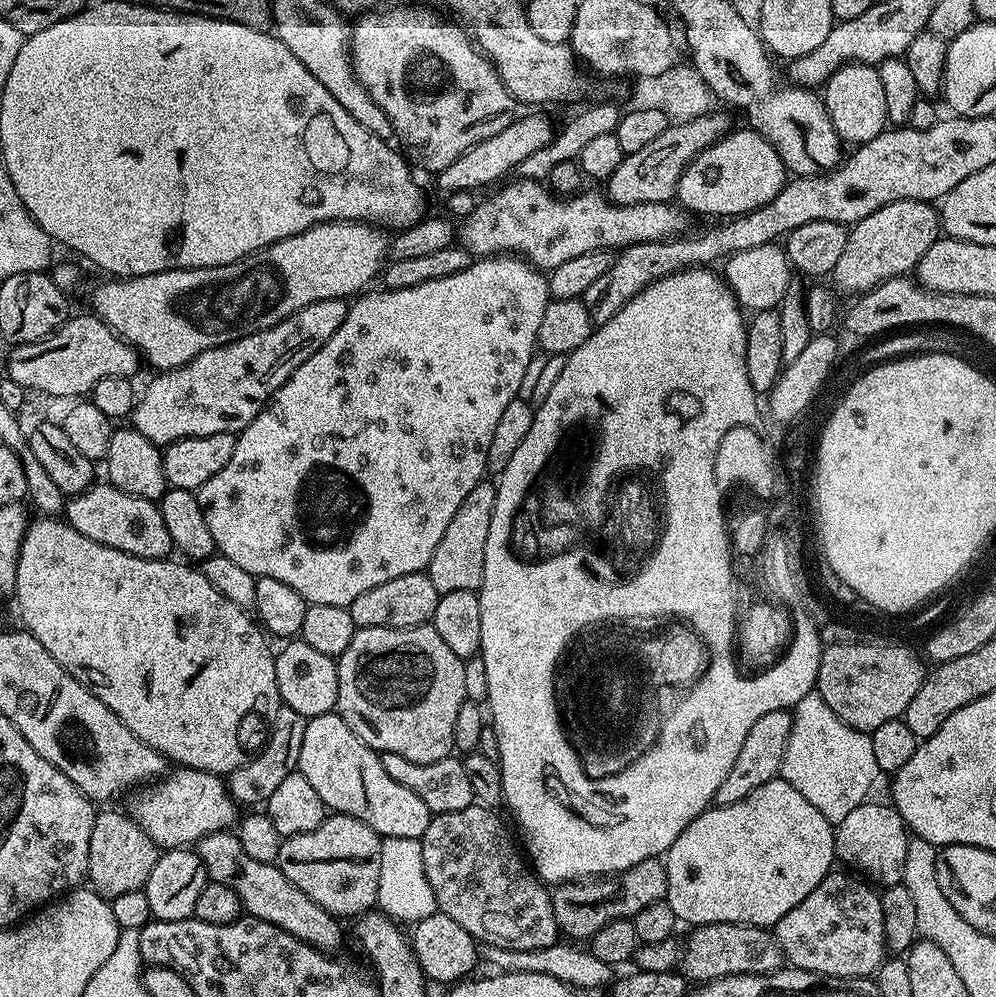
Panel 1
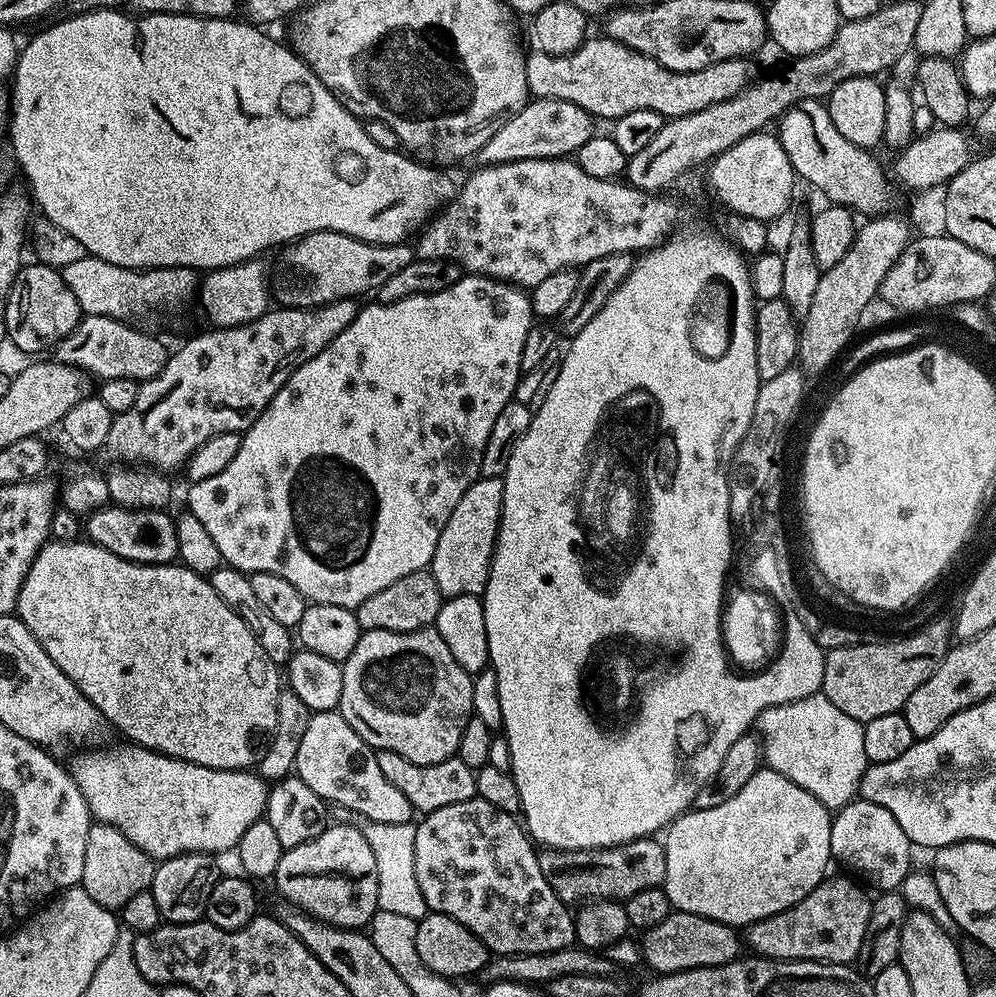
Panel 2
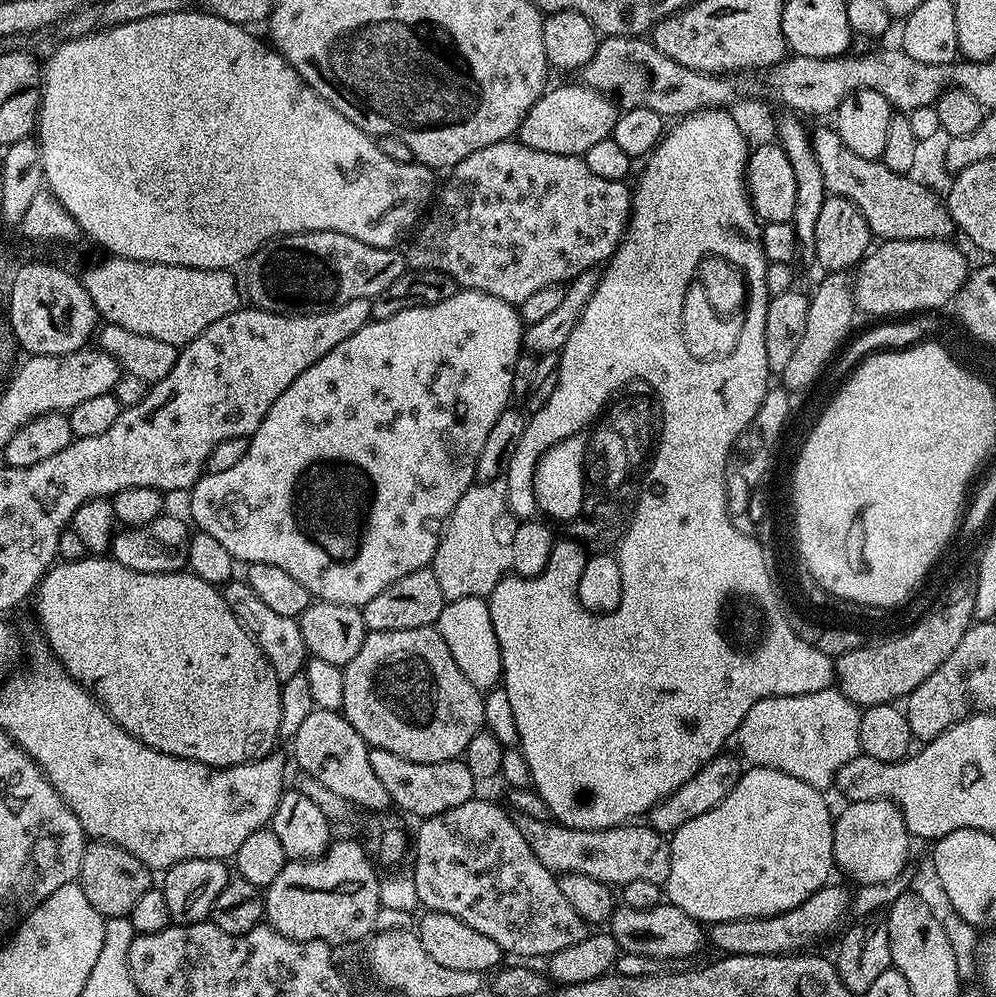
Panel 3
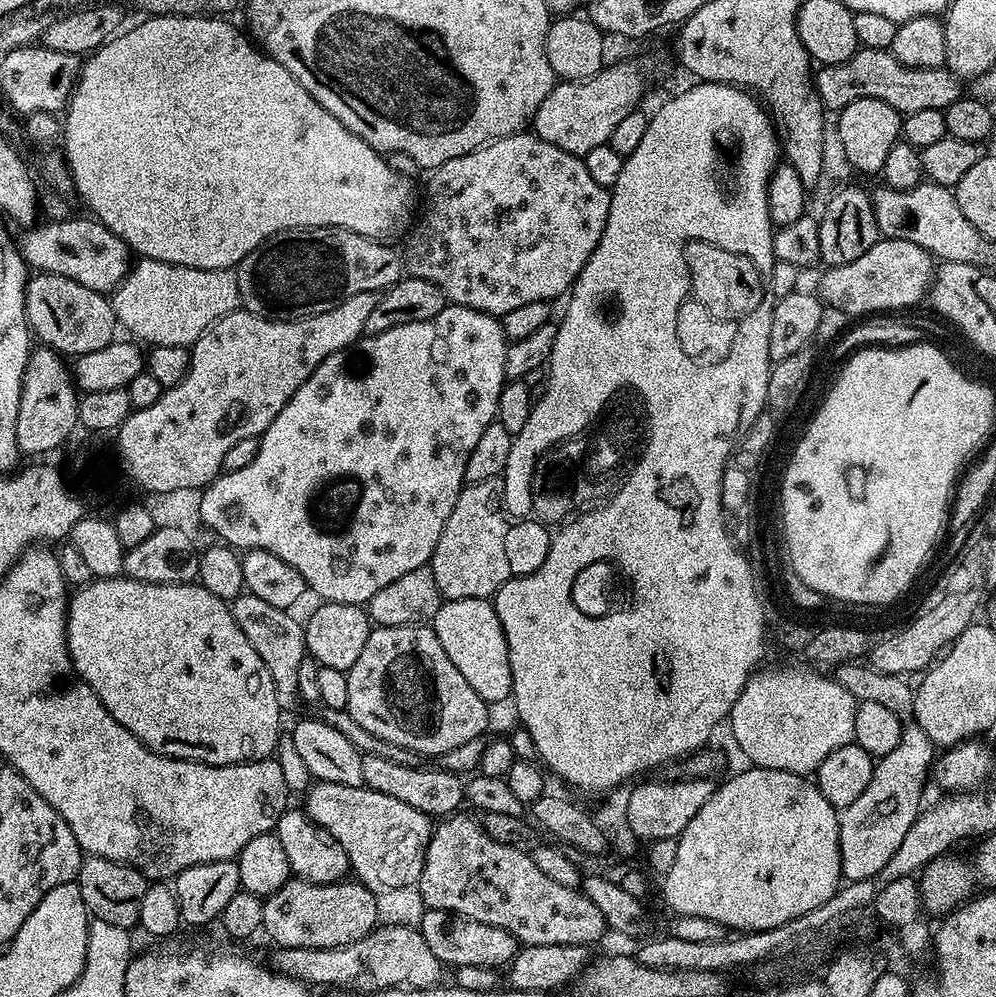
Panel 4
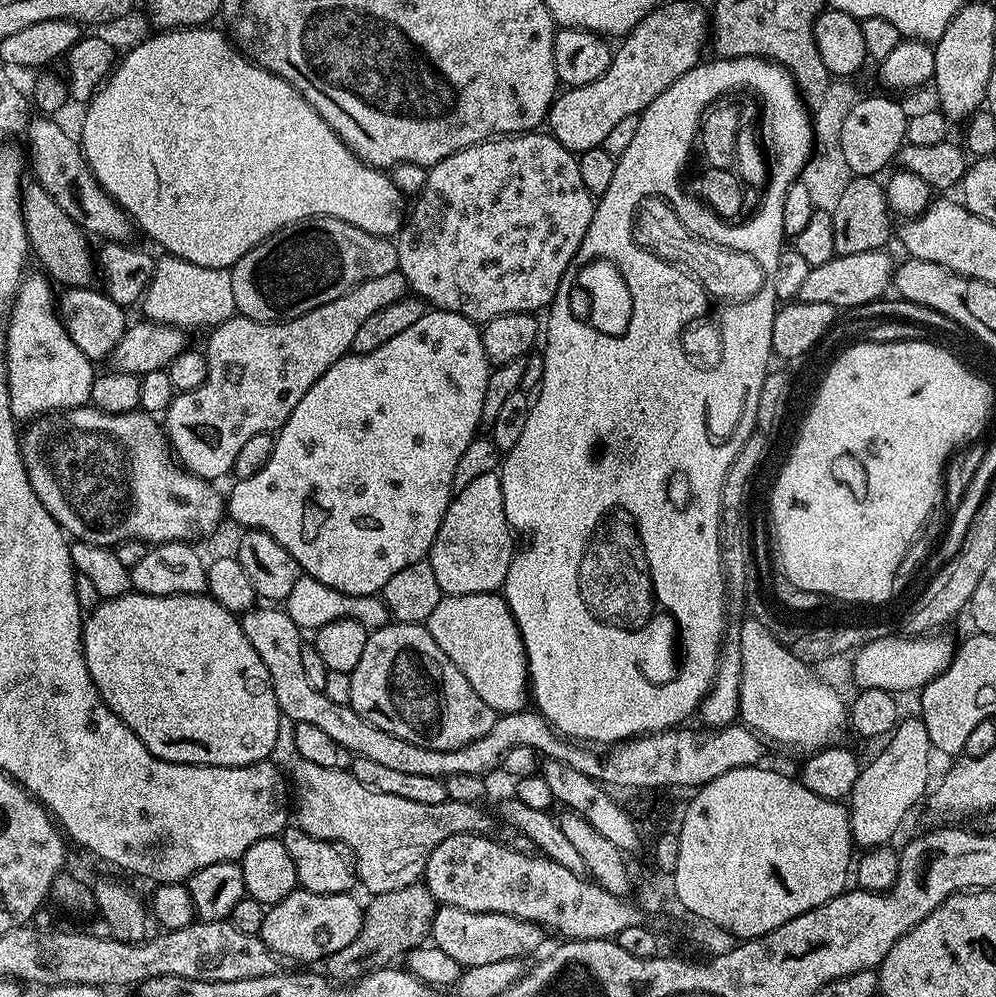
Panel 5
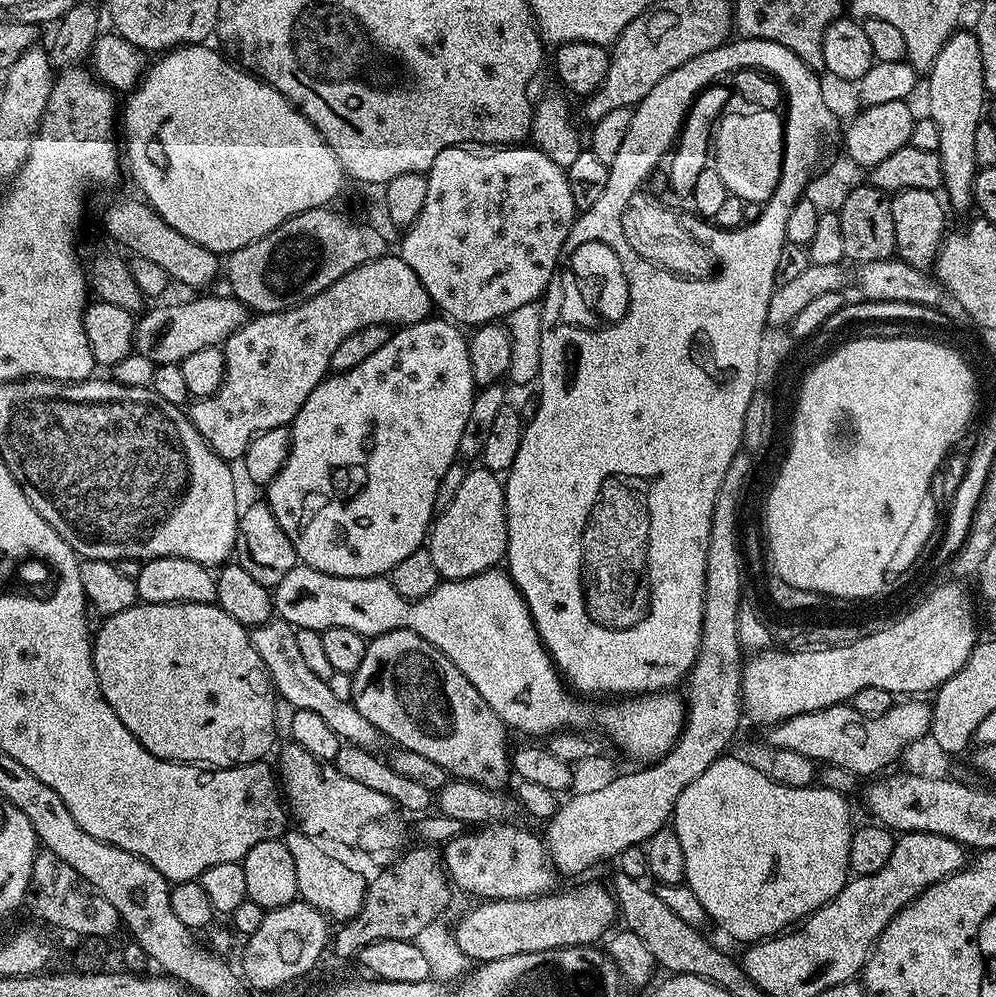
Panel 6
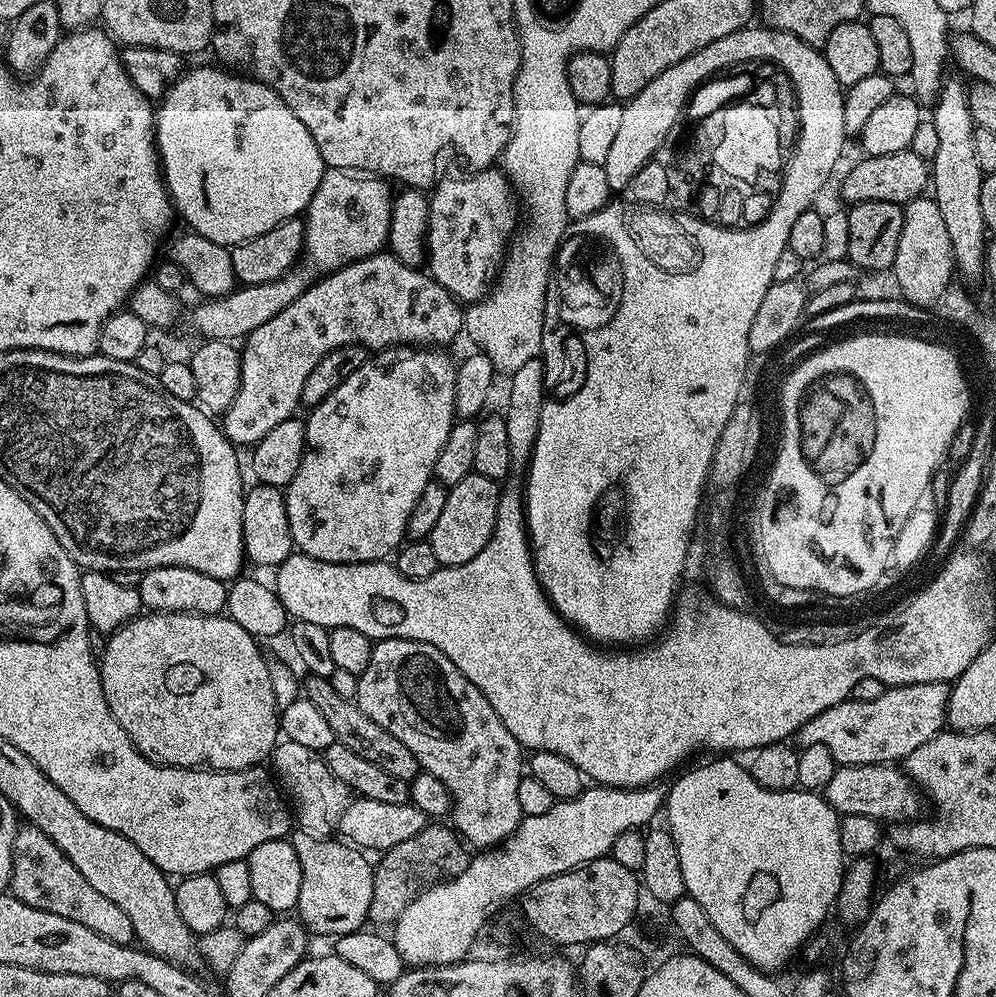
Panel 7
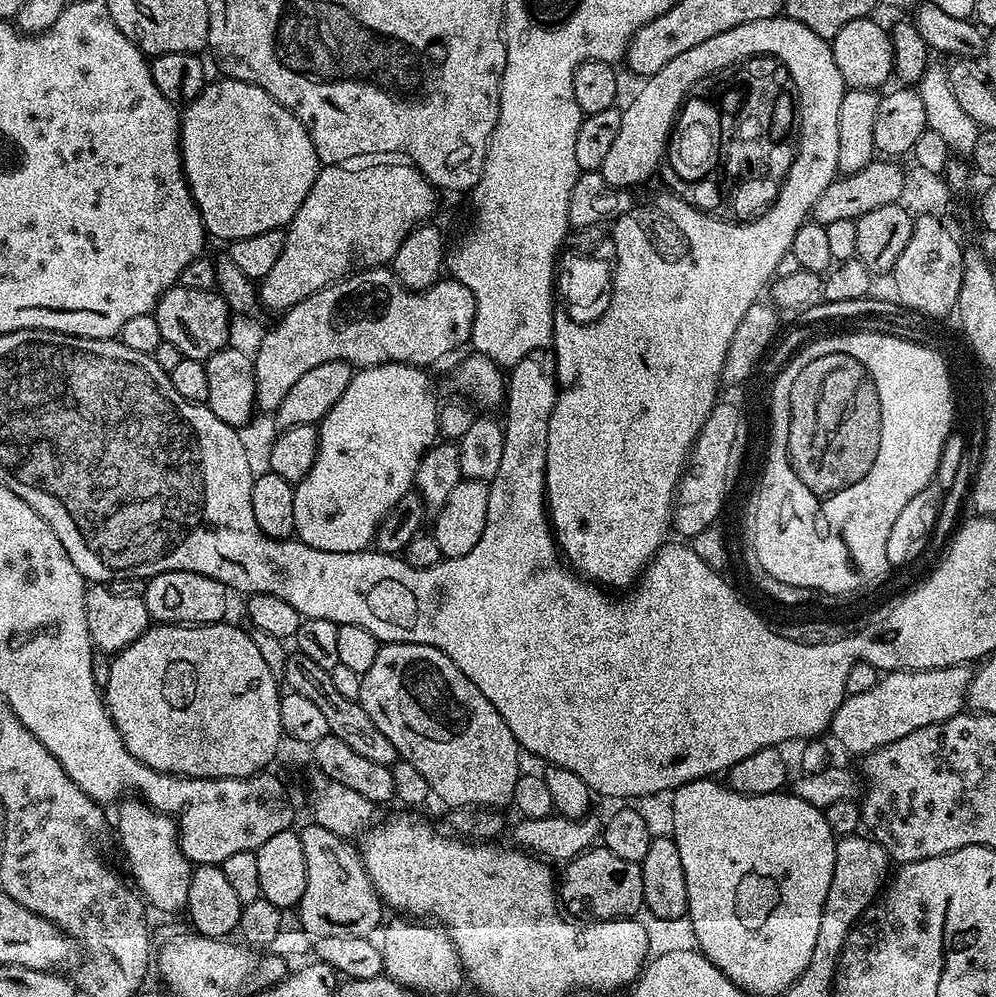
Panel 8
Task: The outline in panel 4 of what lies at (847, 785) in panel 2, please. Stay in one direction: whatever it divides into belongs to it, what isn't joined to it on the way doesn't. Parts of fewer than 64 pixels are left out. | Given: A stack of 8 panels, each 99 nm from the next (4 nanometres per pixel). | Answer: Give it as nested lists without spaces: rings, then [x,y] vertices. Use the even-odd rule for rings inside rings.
[[[784,668],[782,670],[760,670],[753,673],[751,679],[748,680],[746,686],[739,695],[737,702],[731,708],[731,714],[728,719],[728,726],[732,728],[732,736],[740,748],[741,752],[749,759],[748,762],[753,767],[760,767],[764,769],[786,770],[787,772],[798,773],[806,776],[815,773],[818,765],[823,762],[826,757],[836,749],[840,749],[844,745],[854,742],[854,714],[856,713],[856,705],[858,701],[848,692],[842,688],[833,678],[820,676],[814,672],[808,672],[800,668]]]

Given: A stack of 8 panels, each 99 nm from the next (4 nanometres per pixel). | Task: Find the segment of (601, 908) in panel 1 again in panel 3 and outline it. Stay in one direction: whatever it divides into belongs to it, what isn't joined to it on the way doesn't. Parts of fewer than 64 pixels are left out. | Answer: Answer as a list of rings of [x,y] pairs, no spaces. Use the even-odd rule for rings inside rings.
[[[513,811],[511,817],[514,826],[518,826],[518,834],[526,838],[526,846],[534,850],[534,858],[553,874],[589,876],[609,886],[639,881],[667,885],[672,846],[665,833],[656,832],[647,823],[625,822],[617,828],[599,828],[591,832],[567,828],[551,819],[539,820],[517,811]]]

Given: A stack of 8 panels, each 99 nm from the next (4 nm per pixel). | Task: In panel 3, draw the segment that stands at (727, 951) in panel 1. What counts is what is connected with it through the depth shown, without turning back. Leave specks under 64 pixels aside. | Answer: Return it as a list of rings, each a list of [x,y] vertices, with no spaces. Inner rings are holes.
[[[661,902],[650,910],[617,907],[612,913],[610,931],[618,942],[621,953],[645,955],[659,962],[684,960],[706,944],[705,925],[671,902]]]

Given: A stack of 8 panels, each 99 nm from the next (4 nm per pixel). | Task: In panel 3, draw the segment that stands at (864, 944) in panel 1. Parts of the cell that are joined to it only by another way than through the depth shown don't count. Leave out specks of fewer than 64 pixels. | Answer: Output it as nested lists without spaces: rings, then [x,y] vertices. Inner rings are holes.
[[[832,882],[810,894],[810,898],[794,906],[794,910],[762,918],[734,918],[713,924],[708,930],[708,940],[725,956],[786,956],[811,949],[808,948],[811,944],[816,944],[827,936],[835,937],[845,923],[844,915],[849,915],[849,912],[849,890],[847,892]]]

